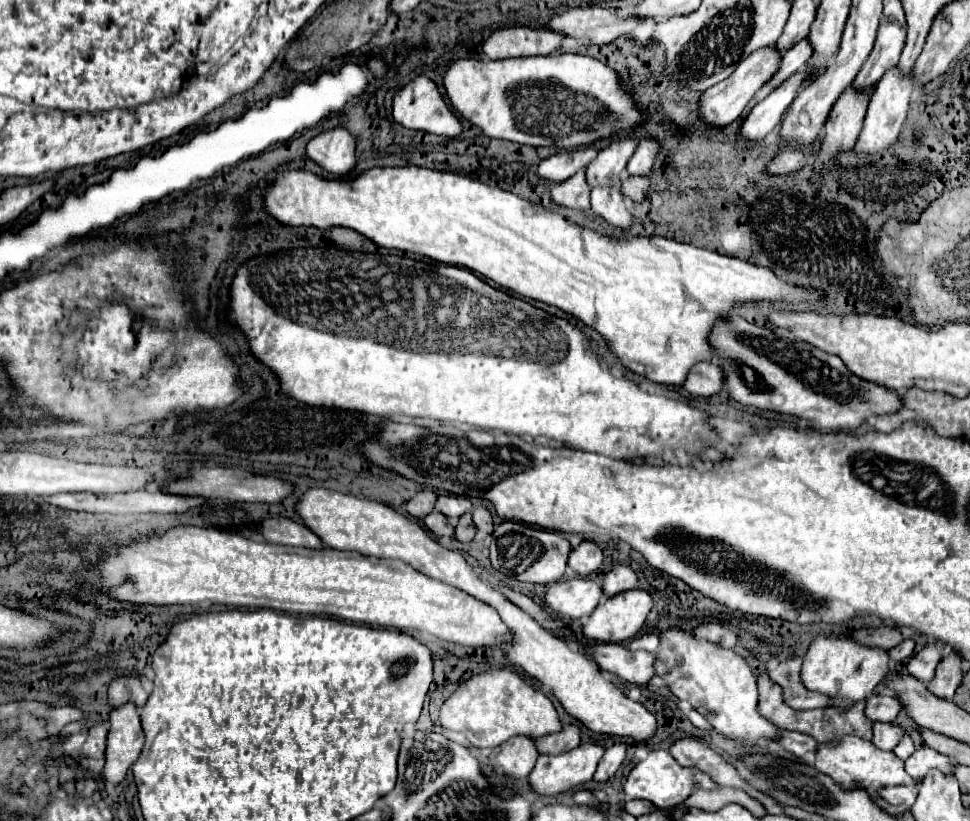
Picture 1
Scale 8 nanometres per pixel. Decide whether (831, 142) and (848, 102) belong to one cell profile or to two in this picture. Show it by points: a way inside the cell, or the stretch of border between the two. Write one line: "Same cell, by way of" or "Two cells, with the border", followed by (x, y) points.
Same cell, by way of (838, 122)

